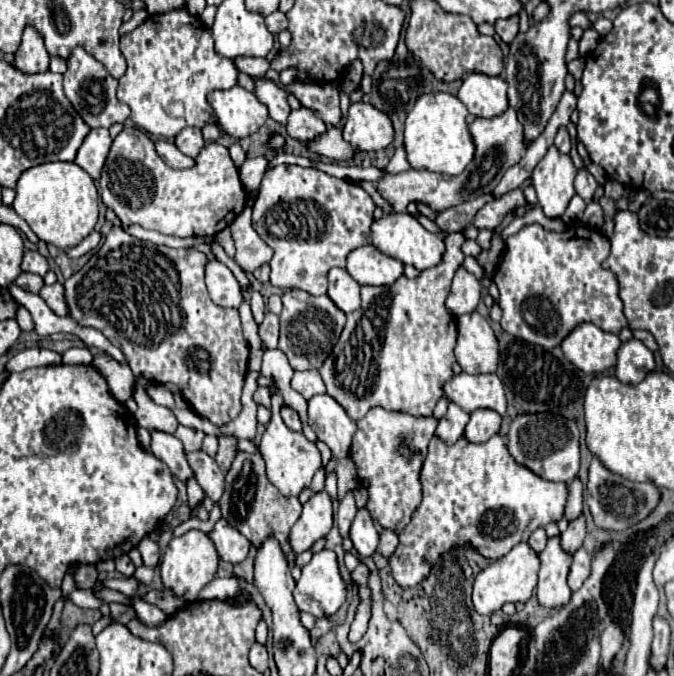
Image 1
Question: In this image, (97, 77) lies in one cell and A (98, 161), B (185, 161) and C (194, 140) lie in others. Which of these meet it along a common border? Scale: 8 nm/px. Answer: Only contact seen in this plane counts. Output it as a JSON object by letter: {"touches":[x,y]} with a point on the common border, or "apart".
{"A":{"touches":[100,127]},"B":"apart","C":"apart"}

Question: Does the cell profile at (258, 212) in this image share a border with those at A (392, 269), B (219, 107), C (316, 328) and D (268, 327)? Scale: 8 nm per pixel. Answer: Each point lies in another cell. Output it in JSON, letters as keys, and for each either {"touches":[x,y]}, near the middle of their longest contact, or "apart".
{"A":{"touches":[354,249]},"B":"apart","C":{"touches":[304,291]},"D":"apart"}

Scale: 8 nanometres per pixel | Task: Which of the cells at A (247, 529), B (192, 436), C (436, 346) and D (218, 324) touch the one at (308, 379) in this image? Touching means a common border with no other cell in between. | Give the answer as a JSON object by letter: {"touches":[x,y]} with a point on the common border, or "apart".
{"A":"apart","B":"apart","C":{"touches":[323,380]},"D":"apart"}

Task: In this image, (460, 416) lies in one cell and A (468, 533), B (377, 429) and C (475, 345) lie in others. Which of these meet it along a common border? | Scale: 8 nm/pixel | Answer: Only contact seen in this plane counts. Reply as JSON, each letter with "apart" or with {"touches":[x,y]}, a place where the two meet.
{"A":{"touches":[445,441]},"B":{"touches":[436,427]},"C":"apart"}

